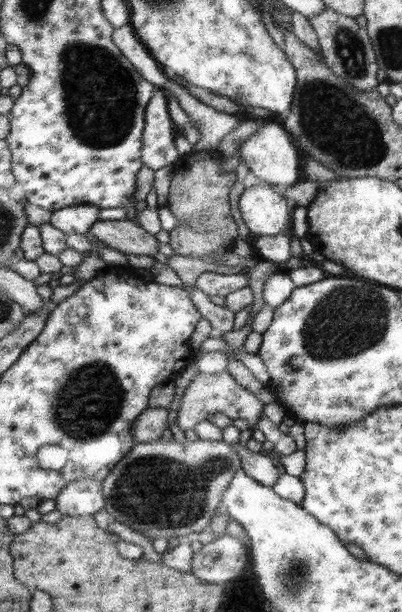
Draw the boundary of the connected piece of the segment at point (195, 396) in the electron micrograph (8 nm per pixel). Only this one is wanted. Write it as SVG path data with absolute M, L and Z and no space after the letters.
M226 370L211 375L198 372L193 379L189 381L189 385L187 385L181 397L181 403L177 411L176 424L179 430L184 433L187 432L187 430L194 430L194 426L197 422L206 419L207 415L220 412L226 414L231 421L234 418L247 420L249 428L253 430L263 405L264 404L261 403L255 395L251 394L240 385L237 385L233 377L231 377Z

